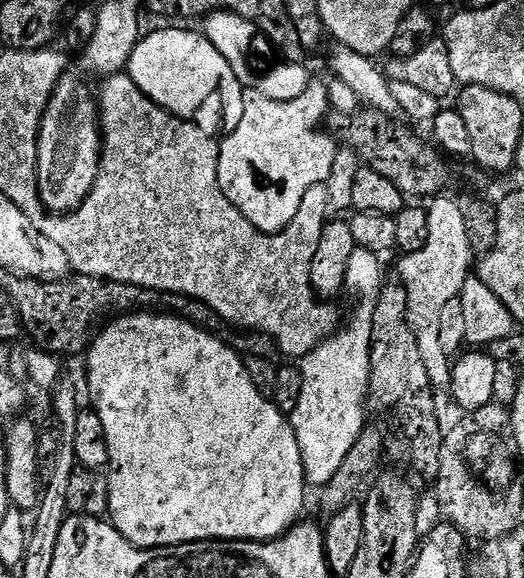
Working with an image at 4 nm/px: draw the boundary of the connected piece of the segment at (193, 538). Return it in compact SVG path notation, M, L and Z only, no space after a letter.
M129 312L117 316L93 337L92 345L86 351L86 390L92 393L91 409L96 411L98 420L102 420L102 428L106 428L106 444L110 444L106 467L110 500L106 514L117 532L130 540L130 544L144 550L156 550L159 546L180 546L183 542L268 542L271 538L281 538L303 515L300 513L304 510L306 491L304 465L291 421L269 395L254 388L244 367L244 358L209 330L167 312Z

